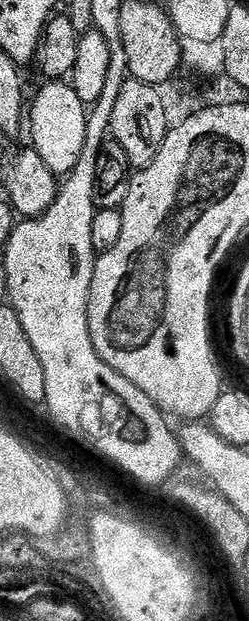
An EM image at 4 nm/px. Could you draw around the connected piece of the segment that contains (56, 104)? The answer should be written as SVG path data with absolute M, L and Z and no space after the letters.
M46 81L43 89L33 95L28 105L28 133L32 147L48 163L55 175L68 175L76 167L80 159L80 151L84 151L84 131L86 130L86 114L88 107L76 95L73 84L61 81Z

